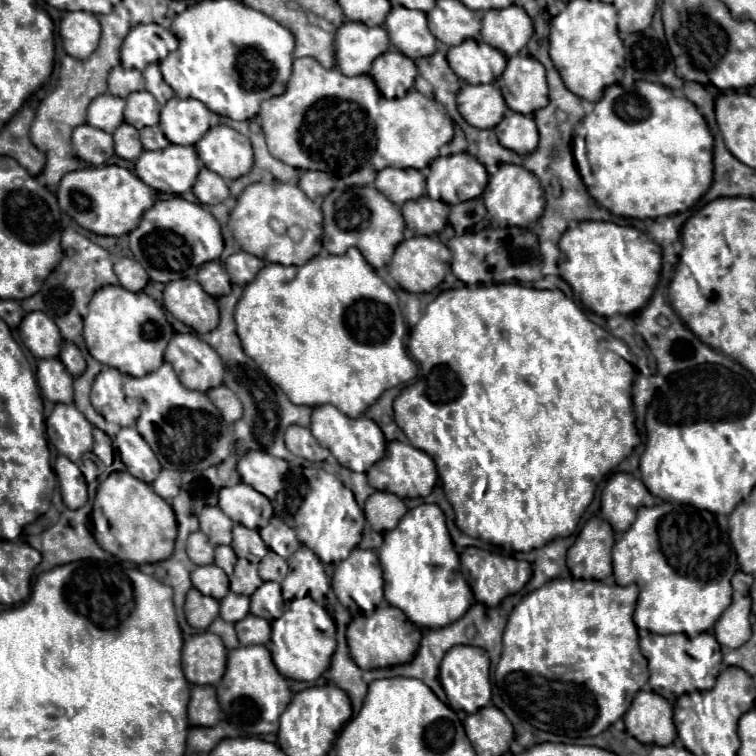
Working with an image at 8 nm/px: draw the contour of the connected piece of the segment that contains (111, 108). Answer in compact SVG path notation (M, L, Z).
M102 94L90 102L86 122L98 130L112 134L124 122L124 116L122 116L124 106L126 102L122 98L112 94Z

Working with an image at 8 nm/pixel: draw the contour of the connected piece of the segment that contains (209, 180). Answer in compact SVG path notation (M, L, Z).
M206 168L200 170L192 192L196 194L196 198L202 204L220 204L222 200L226 200L230 196L224 178L214 174L212 170L206 170Z

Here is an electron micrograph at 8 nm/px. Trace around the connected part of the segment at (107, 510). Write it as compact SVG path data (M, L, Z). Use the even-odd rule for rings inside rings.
M112 472L98 486L91 520L96 542L122 562L134 564L162 562L162 560L168 560L174 552L176 516L172 506L164 498L154 494L150 484L138 482L138 478L134 478L128 472Z

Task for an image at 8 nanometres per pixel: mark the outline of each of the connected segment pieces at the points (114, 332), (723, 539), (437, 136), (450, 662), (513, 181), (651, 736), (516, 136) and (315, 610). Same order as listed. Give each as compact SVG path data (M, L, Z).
M104 286L94 292L88 308L90 312L83 320L83 337L92 358L130 376L146 376L164 364L164 350L174 330L154 298L122 286Z
M670 502L638 510L636 522L612 548L612 566L616 584L638 584L640 588L638 606L634 610L638 628L646 628L654 634L680 632L690 638L712 630L722 610L730 604L730 578L738 570L726 526L720 526L710 512L704 514L692 506Z
M296 58L286 92L278 98L262 102L262 130L268 150L280 162L300 170L322 170L344 180L346 186L366 186L384 166L394 168L426 168L454 136L452 120L442 112L436 100L410 90L404 98L388 100L380 96L374 80L368 74L344 76L338 68L324 68L314 58Z
M454 646L450 648L440 664L440 684L446 692L448 704L452 710L464 710L468 714L478 712L490 704L492 686L490 686L490 660L488 652L476 646Z
M502 164L498 172L490 176L482 200L486 204L488 214L498 222L498 226L518 226L518 228L526 228L530 222L538 220L546 204L544 190L538 178L532 172L528 172L524 166L516 166L516 164Z
M638 692L624 714L626 732L642 744L668 746L676 738L672 706L656 692Z
M506 112L494 132L502 146L514 150L516 154L530 154L538 146L538 128L532 116Z
M310 596L288 602L282 618L272 622L272 638L266 644L272 652L272 660L278 672L292 680L316 680L330 666L330 658L336 650L336 625L325 607Z

